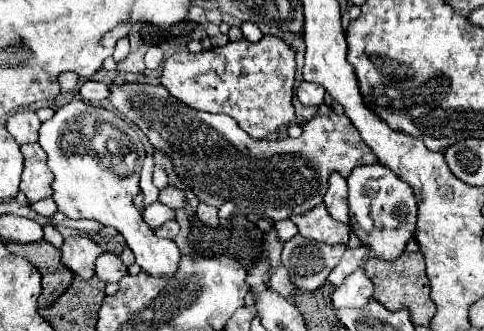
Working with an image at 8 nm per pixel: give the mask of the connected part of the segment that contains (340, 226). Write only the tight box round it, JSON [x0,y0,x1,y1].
[291,204,351,244]

